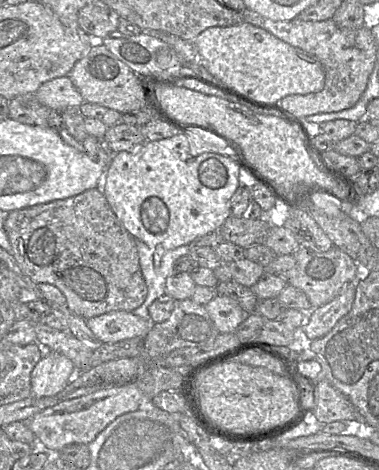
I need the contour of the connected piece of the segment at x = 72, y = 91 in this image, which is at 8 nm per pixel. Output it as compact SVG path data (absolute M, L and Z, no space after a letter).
M68 76L43 83L34 93L37 100L49 109L78 109L83 97Z

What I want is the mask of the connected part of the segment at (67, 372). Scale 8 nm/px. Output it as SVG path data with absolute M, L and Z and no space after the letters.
M44 345L42 358L31 373L31 390L35 397L49 397L62 391L77 373L73 362Z

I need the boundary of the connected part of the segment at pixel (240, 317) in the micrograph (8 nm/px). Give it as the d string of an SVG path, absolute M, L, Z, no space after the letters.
M217 294L205 308L219 333L234 332L247 316L235 300Z

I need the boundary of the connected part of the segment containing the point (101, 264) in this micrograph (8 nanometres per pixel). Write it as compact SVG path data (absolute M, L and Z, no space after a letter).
M101 186L71 198L11 211L4 228L11 254L21 270L36 284L57 287L65 296L69 310L79 317L89 319L113 311L133 311L144 303L147 286L140 268L136 240L112 211Z

